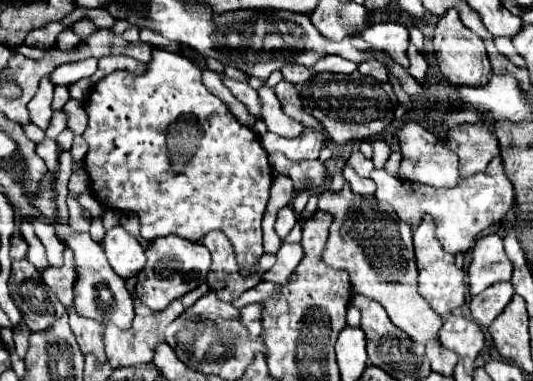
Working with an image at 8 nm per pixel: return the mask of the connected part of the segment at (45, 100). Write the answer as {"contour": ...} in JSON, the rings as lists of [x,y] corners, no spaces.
{"contour":[[[46,77],[46,79],[40,81],[40,87],[38,87],[36,95],[28,103],[30,121],[36,123],[40,129],[48,129],[50,119],[52,119],[52,107],[50,107],[52,105],[52,91],[54,91],[54,85]]]}

